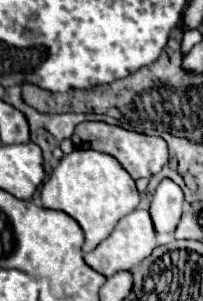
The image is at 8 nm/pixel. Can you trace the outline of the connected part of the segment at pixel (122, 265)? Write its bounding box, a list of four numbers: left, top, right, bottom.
[85,210,157,276]

